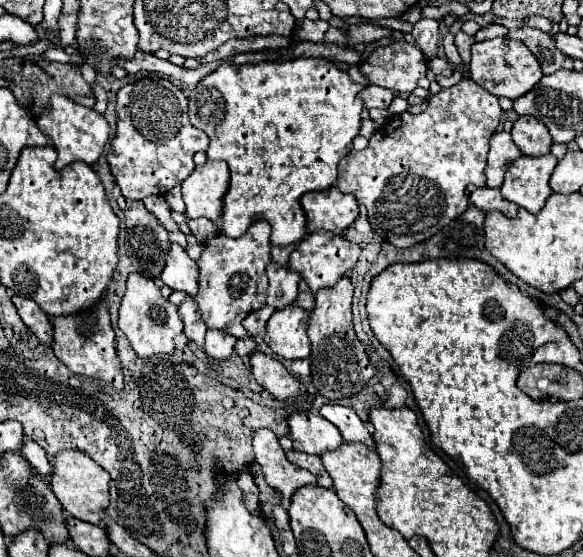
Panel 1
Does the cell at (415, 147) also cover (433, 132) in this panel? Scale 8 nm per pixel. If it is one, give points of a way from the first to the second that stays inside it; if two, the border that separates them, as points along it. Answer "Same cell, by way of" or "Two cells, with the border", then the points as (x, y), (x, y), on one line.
Same cell, by way of (421, 137)

